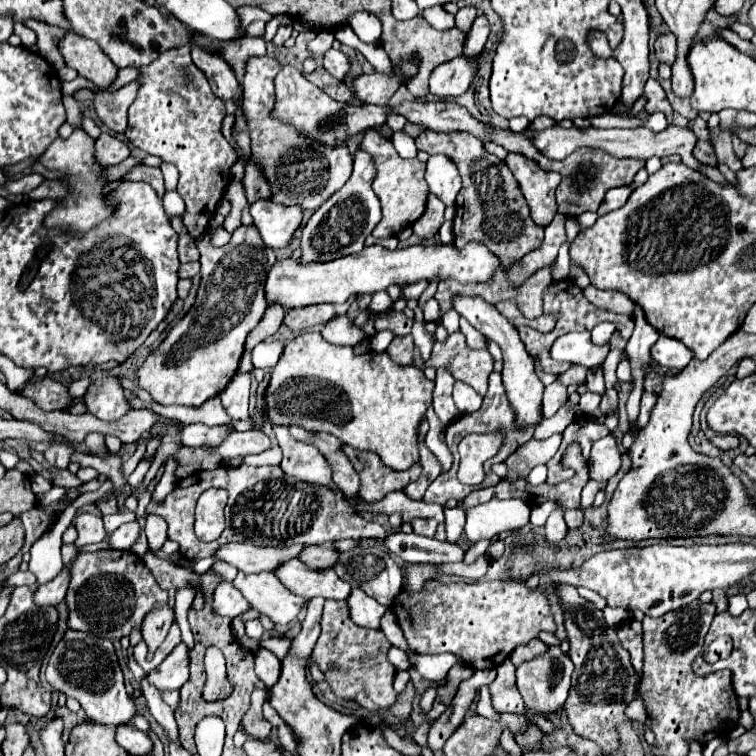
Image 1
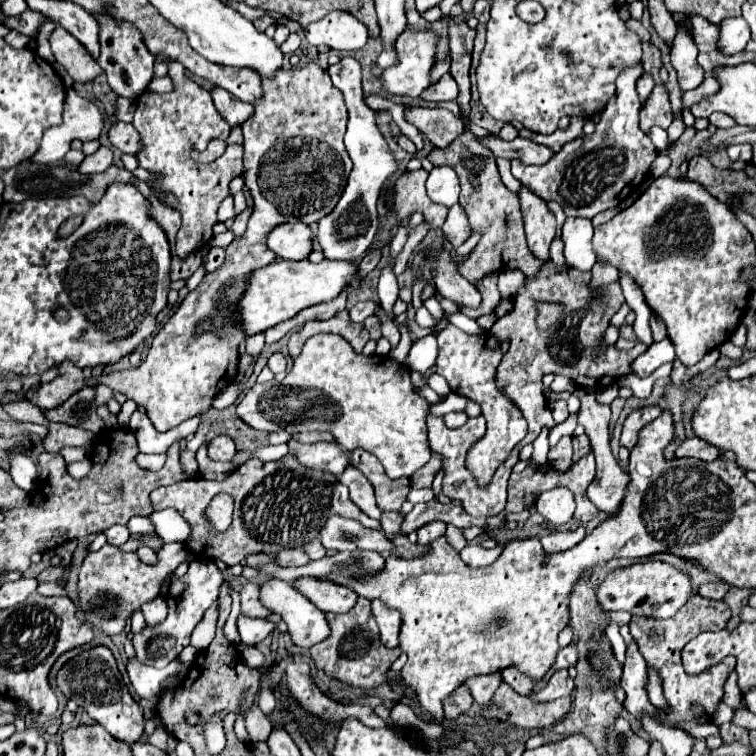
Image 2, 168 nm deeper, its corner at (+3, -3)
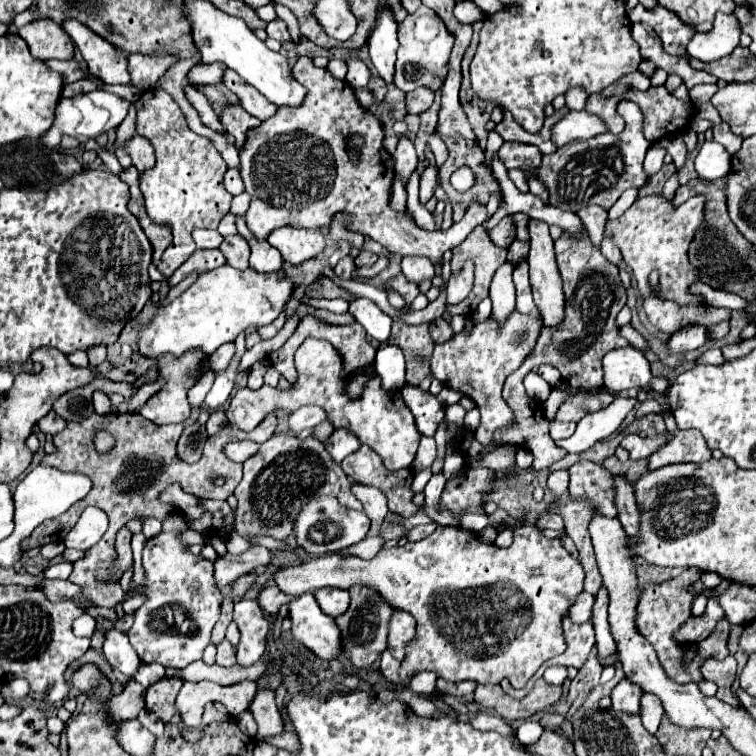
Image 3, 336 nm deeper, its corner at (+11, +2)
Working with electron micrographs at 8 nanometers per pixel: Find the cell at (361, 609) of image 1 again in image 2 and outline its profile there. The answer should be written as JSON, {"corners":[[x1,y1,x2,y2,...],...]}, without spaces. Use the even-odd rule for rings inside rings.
{"corners":[[372,600,372,614,374,614,376,622,378,622,382,644,384,644,386,648,396,648,396,646,398,646,400,624,402,624,400,612,384,606,380,600]]}

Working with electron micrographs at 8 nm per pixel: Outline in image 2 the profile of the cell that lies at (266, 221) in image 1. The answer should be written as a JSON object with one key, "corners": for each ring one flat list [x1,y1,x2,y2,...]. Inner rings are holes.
{"corners":[[304,222,280,224,268,234,268,248,284,260,304,260,314,250,312,230]]}

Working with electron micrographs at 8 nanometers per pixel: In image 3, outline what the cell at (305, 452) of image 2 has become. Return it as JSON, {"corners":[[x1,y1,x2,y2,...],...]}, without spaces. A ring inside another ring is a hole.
{"corners":[[336,429,330,435,330,439,326,441,326,451,330,453,330,457,336,463,342,463,342,459,346,455,350,455,352,451,356,451,356,447,360,447,360,441,352,433,348,433,344,429]]}

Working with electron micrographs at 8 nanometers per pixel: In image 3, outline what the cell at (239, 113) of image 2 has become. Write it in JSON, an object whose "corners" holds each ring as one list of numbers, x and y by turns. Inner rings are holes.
{"corners":[[226,105,220,113,220,123,224,125,226,133,236,137,236,147,240,149,244,145,246,139,246,131,250,127,260,125,260,121,256,121,252,115,248,115,240,105]]}

